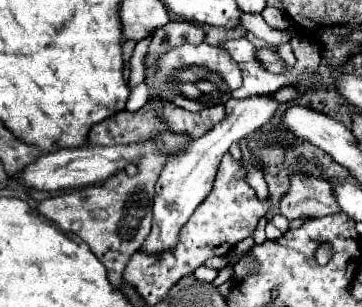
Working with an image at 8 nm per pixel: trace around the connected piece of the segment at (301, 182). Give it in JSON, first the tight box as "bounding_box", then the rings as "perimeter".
{"bounding_box":[279,170,339,220],"perimeter":[[[297,170],[291,174],[291,188],[279,202],[279,214],[287,220],[301,216],[337,214],[339,204],[331,194],[331,184],[311,172]]]}

